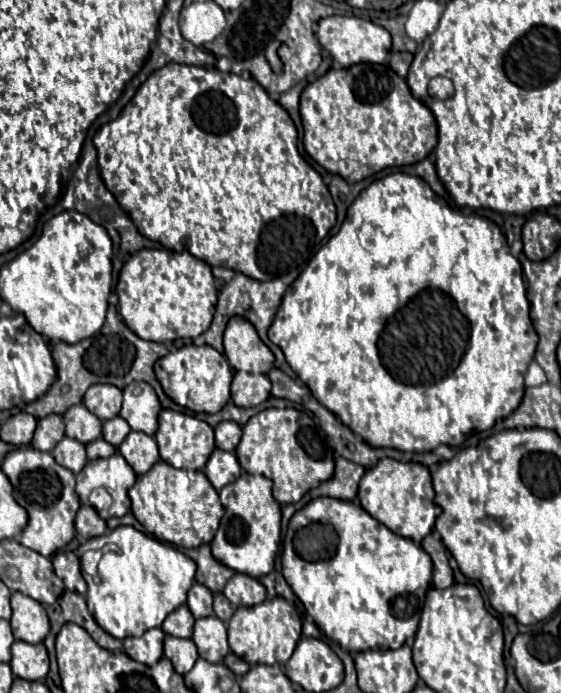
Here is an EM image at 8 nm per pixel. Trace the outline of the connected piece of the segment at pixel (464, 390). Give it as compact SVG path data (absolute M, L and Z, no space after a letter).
M390 173L376 179L356 197L356 201L348 207L346 221L342 223L340 231L310 259L308 267L288 287L288 293L284 293L282 305L268 329L268 337L282 349L288 365L308 385L312 395L368 445L424 453L442 443L458 447L466 435L478 429L492 429L498 419L508 417L520 405L524 395L524 375L528 363L534 359L538 343L538 335L528 313L530 303L526 299L522 267L518 259L510 255L500 229L478 215L464 215L448 207L426 181L420 181L420 177Z

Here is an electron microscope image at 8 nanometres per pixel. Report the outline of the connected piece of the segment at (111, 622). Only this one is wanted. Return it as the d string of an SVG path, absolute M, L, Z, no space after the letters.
M116 527L108 535L94 537L90 541L86 541L80 547L80 551L102 549L106 543L116 543L120 547L120 553L106 553L102 557L102 561L98 565L98 573L102 577L102 583L94 583L92 579L86 579L86 583L88 583L88 593L86 593L88 611L92 613L92 617L96 617L96 623L116 639L142 637L148 629L160 627L170 611L174 611L176 607L186 603L186 593L194 583L196 563L190 557L186 557L184 553L180 553L176 547L162 543L146 533L140 533L134 527Z

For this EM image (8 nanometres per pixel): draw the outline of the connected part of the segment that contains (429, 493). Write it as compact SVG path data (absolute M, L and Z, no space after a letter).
M380 459L372 469L366 469L360 479L360 505L382 525L386 525L392 533L400 537L408 537L414 543L420 543L426 535L430 535L436 521L436 505L434 505L434 489L430 471L420 463L400 463L394 459Z

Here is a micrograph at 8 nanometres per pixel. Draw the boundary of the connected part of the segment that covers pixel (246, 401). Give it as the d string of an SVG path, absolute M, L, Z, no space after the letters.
M236 371L232 377L230 393L238 407L256 407L270 397L270 379L266 375Z

